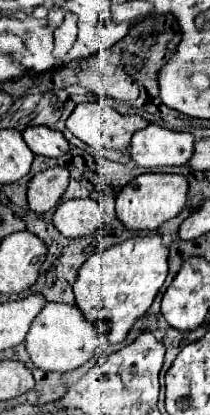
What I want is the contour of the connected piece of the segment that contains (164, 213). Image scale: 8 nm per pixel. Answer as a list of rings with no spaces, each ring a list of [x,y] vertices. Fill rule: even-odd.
[[[143,173],[129,181],[117,197],[117,217],[133,231],[157,231],[161,223],[181,213],[187,201],[189,181],[185,175],[175,173]]]

